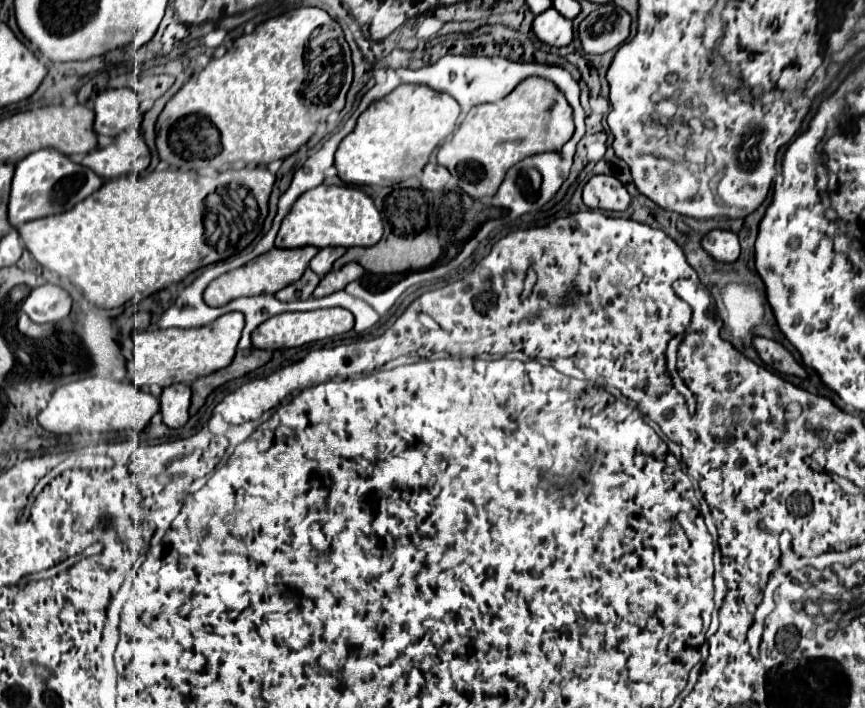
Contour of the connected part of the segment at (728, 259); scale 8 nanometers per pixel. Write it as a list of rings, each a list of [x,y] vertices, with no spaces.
[[[711,230],[701,238],[701,246],[703,250],[715,260],[715,262],[725,262],[731,264],[739,258],[741,248],[739,248],[739,240],[735,232],[729,230]]]

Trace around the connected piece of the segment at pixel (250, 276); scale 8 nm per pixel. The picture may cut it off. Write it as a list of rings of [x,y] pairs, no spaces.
[[[273,248],[271,252],[267,252],[265,256],[259,256],[255,258],[251,264],[245,264],[237,270],[231,270],[219,278],[215,278],[207,290],[205,290],[205,302],[209,306],[223,306],[235,298],[241,298],[241,296],[257,296],[257,294],[275,294],[279,292],[281,288],[285,288],[287,284],[299,280],[307,268],[307,264],[311,262],[311,258],[317,254],[319,250],[317,248],[289,248],[289,250],[283,250],[283,248]]]

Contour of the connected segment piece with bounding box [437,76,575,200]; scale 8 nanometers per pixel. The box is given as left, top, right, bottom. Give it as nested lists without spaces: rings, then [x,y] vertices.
[[[535,76],[523,80],[503,100],[471,108],[453,138],[439,148],[437,162],[459,178],[459,186],[473,200],[481,200],[497,192],[511,166],[533,154],[561,150],[573,132],[573,110],[565,96],[555,84]]]

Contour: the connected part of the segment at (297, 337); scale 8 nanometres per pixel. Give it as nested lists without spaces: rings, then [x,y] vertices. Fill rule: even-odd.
[[[327,308],[327,310],[313,310],[313,312],[289,312],[279,314],[265,320],[255,332],[251,332],[251,342],[255,348],[263,350],[281,350],[281,348],[295,348],[315,340],[331,338],[337,334],[345,334],[353,328],[353,314],[345,312],[343,308]]]

